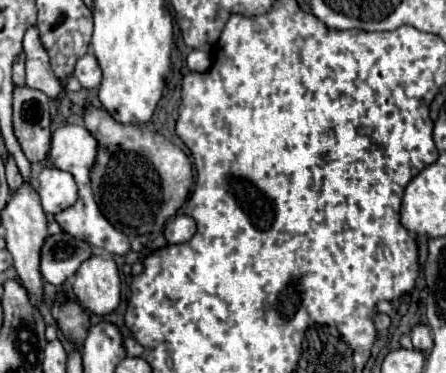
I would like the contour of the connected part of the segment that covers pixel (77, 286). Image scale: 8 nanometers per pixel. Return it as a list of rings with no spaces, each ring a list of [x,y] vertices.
[[[90,256],[74,274],[74,294],[78,302],[96,314],[110,314],[120,302],[120,276],[116,262],[104,256]]]

